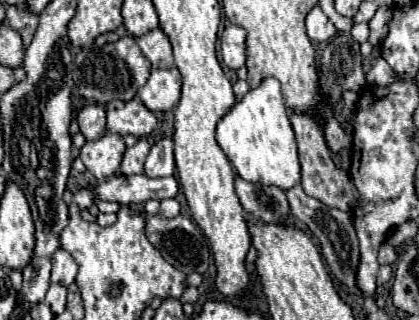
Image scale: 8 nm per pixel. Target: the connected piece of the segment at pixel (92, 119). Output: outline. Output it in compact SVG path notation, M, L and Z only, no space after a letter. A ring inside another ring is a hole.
M87 105L79 111L77 123L87 141L97 141L97 137L103 137L107 131L105 109L101 105Z

